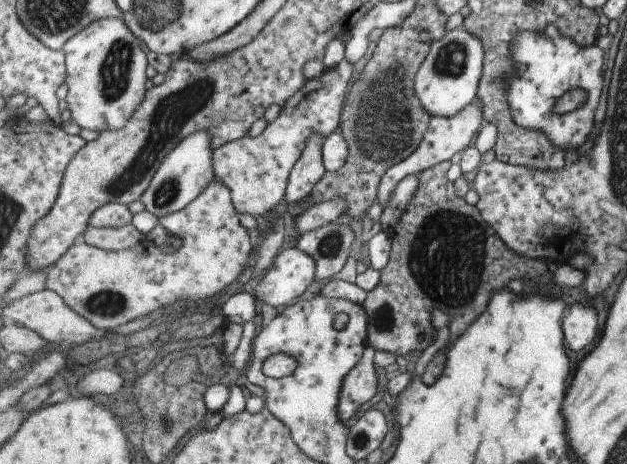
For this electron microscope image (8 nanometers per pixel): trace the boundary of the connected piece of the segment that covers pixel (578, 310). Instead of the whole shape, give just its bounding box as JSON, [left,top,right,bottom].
[564,303,600,351]

